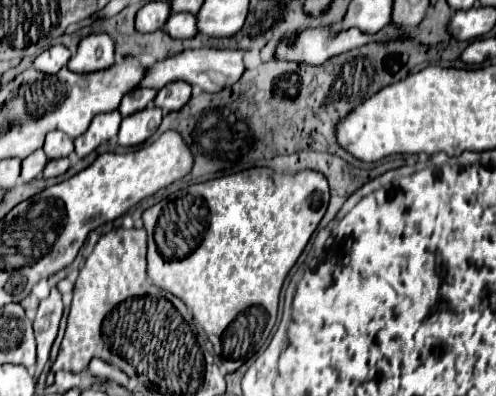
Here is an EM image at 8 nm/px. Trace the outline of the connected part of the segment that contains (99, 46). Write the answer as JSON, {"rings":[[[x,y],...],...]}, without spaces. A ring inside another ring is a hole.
{"rings":[[[92,33],[78,43],[76,53],[68,61],[68,69],[76,73],[92,73],[114,65],[114,43],[106,33]]]}

